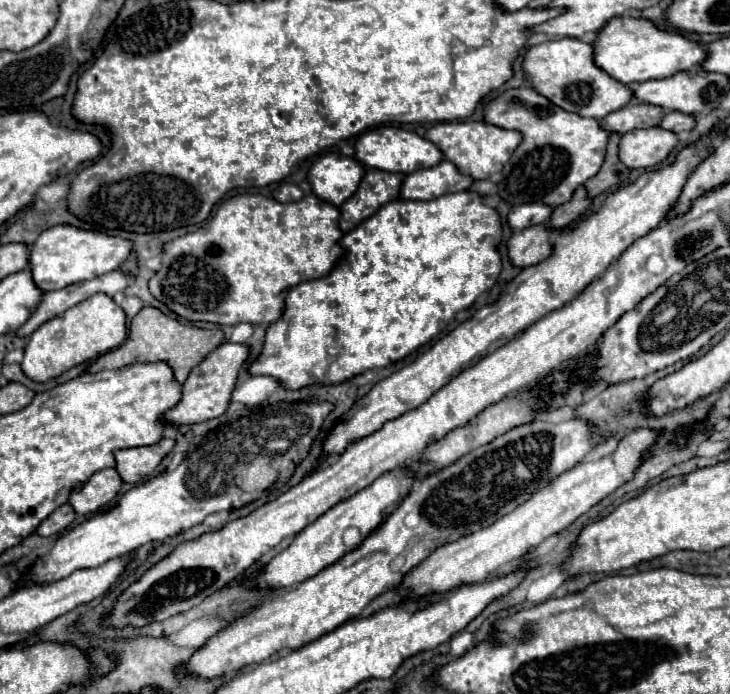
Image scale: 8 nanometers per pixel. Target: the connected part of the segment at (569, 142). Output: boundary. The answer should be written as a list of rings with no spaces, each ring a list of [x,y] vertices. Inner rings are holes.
[[[530,86],[506,90],[502,96],[492,100],[486,108],[484,122],[520,130],[524,134],[524,140],[504,166],[498,184],[500,196],[508,204],[544,202],[548,206],[560,206],[568,202],[576,188],[600,170],[604,162],[604,146],[608,146],[610,138],[610,132],[604,130],[598,120],[560,110]]]

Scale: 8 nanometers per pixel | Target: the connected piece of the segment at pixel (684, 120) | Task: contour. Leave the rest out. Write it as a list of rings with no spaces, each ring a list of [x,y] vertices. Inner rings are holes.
[[[666,110],[666,116],[660,122],[660,128],[672,130],[676,134],[680,134],[684,130],[694,130],[694,126],[696,126],[696,120],[692,114],[680,114],[676,110]]]

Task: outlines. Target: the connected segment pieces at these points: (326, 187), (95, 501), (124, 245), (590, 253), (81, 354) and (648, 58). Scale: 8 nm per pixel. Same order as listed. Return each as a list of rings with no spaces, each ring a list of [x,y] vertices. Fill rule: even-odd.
[[[326,154],[318,158],[308,174],[316,196],[334,206],[342,206],[356,192],[360,178],[364,178],[364,166],[360,166],[356,158],[342,154]]]
[[[106,468],[96,472],[80,492],[72,492],[70,504],[78,514],[96,512],[100,506],[106,506],[122,488],[122,478],[116,468]]]
[[[58,224],[44,230],[30,246],[30,268],[36,286],[44,292],[64,288],[68,284],[92,280],[106,272],[116,270],[132,252],[134,244],[120,236],[108,236],[106,232],[84,230],[72,224]]]
[[[708,136],[700,138],[698,144],[684,148],[676,156],[676,162],[668,168],[646,172],[638,178],[638,182],[612,192],[598,212],[590,214],[578,228],[560,234],[554,240],[552,256],[534,266],[522,268],[520,274],[506,286],[506,290],[494,304],[480,308],[470,320],[462,322],[456,330],[438,340],[412,364],[374,384],[366,396],[356,400],[346,418],[342,418],[332,428],[330,436],[324,442],[324,454],[328,454],[328,458],[340,456],[352,440],[370,436],[376,430],[380,430],[384,422],[394,420],[406,414],[408,410],[414,410],[416,406],[424,404],[456,374],[460,374],[468,366],[474,366],[480,358],[504,346],[512,336],[526,330],[532,322],[538,322],[542,316],[574,300],[596,276],[602,276],[608,270],[608,266],[616,262],[634,240],[646,236],[666,218],[666,212],[680,196],[686,178],[692,174],[700,158],[708,154],[708,142]]]
[[[94,294],[92,298],[68,308],[64,314],[42,324],[26,342],[26,352],[22,360],[22,372],[34,380],[44,382],[56,378],[62,372],[98,358],[108,350],[120,346],[126,338],[126,314],[124,310],[106,294]]]
[[[612,18],[594,42],[594,62],[612,78],[624,84],[644,82],[652,78],[666,78],[680,70],[690,70],[708,58],[702,42],[688,40],[686,36],[658,28],[648,18]]]

